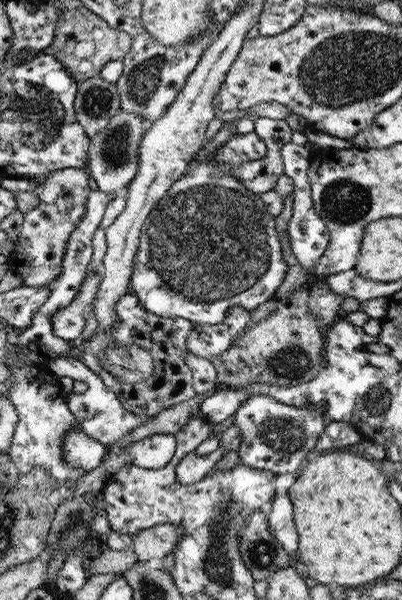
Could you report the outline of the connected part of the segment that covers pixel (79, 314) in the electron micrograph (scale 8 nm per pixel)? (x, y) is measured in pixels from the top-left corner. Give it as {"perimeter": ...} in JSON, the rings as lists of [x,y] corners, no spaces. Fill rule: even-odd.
{"perimeter":[[[102,272],[88,273],[76,297],[66,307],[54,312],[52,327],[55,336],[69,340],[80,336],[86,321],[83,317],[83,310],[94,302],[97,291],[100,290],[101,278]]]}

